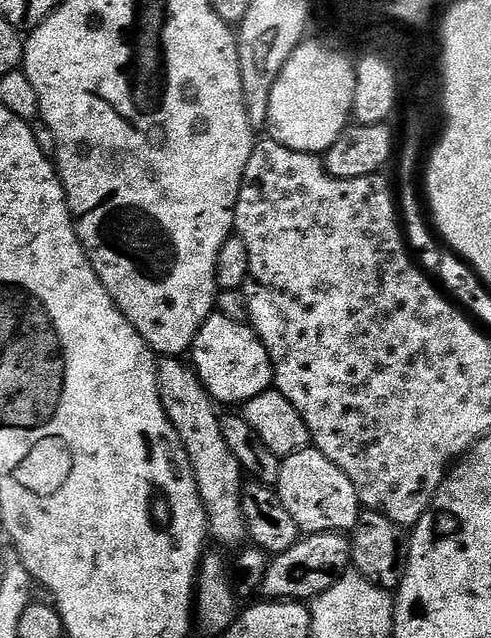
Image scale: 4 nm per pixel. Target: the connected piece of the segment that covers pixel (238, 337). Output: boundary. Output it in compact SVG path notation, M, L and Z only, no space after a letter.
M212 313L211 317L203 321L199 335L195 337L193 365L204 388L211 393L216 403L242 404L272 389L271 361L267 349L246 321L238 322L235 318L226 318L219 313Z

